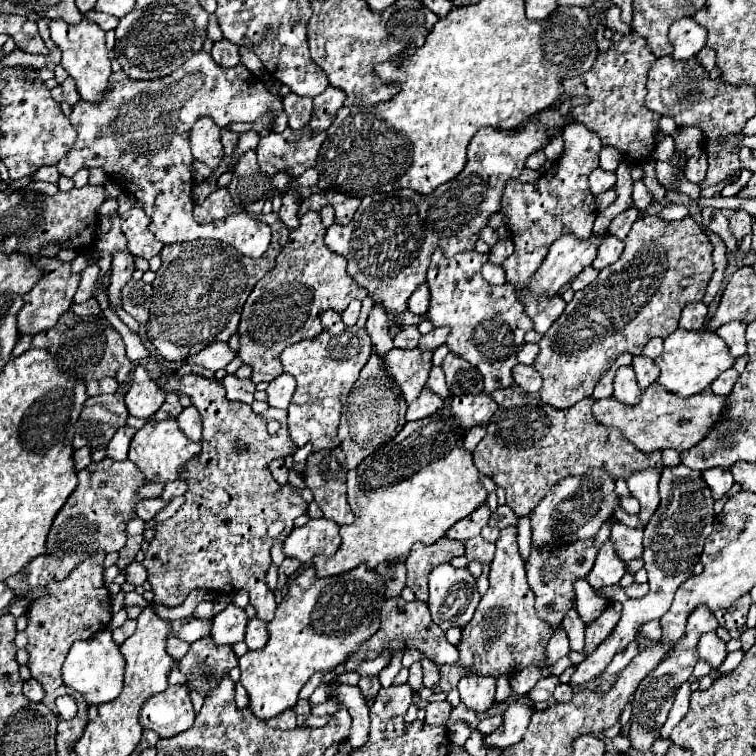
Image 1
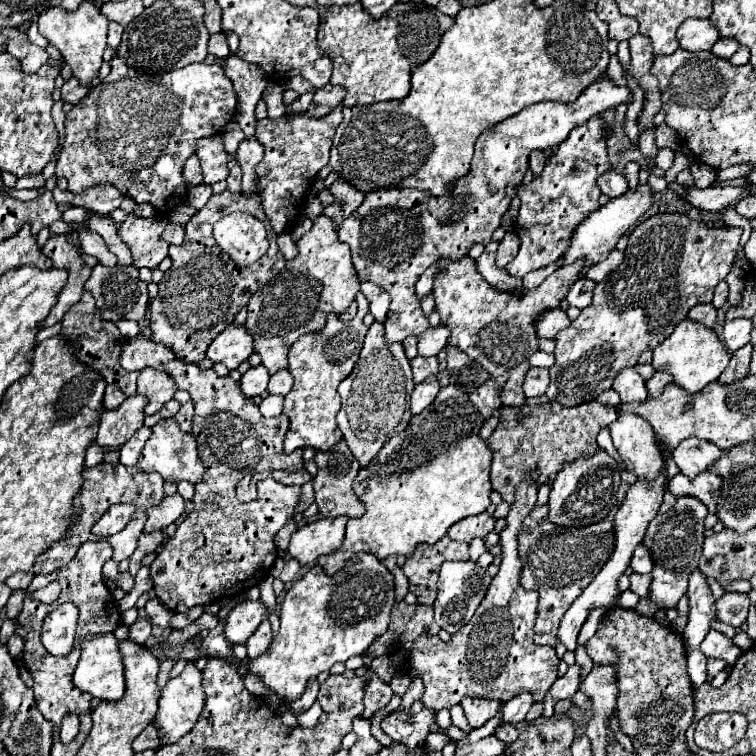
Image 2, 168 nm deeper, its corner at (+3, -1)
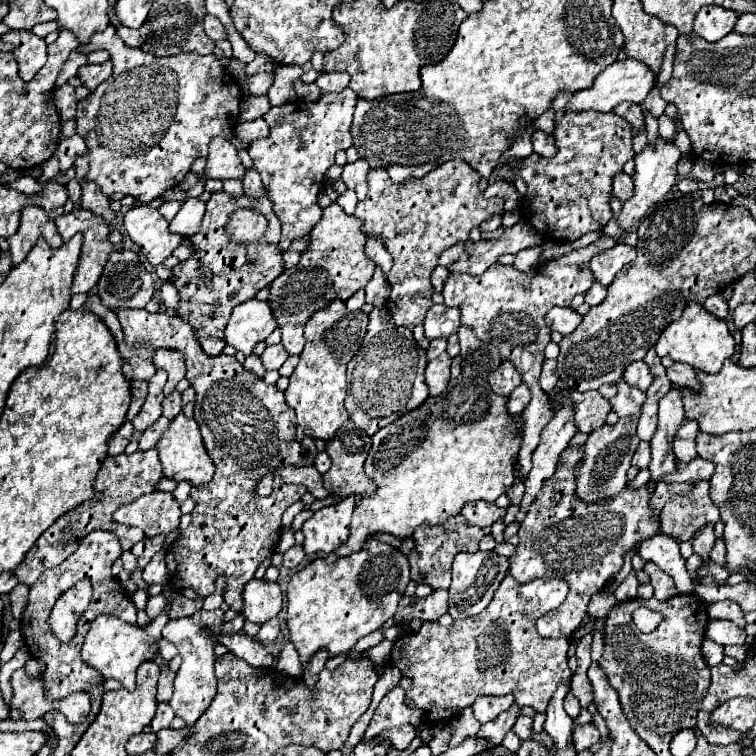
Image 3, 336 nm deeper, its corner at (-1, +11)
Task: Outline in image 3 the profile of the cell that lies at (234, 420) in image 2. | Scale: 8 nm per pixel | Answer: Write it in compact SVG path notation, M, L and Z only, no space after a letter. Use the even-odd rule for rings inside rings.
M116 308L114 312L124 328L128 344L148 342L154 348L164 346L184 352L188 368L186 380L196 390L194 418L216 466L212 484L190 490L196 508L192 510L192 524L180 534L176 548L168 556L170 588L186 598L206 598L216 590L218 576L224 576L224 598L231 609L240 613L246 582L254 578L260 562L276 550L284 511L308 492L306 486L284 484L281 477L273 473L272 494L268 497L256 494L256 484L268 470L266 438L296 436L294 412L276 384L266 384L264 378L246 370L234 356L204 354L194 328L178 316L166 312L152 314L136 308Z

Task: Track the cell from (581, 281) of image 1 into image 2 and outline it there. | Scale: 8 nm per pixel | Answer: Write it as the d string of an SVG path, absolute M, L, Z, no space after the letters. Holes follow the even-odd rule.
M586 276L576 280L576 284L572 284L572 288L570 288L568 296L566 296L568 304L572 304L576 308L586 308L590 304L590 300L592 300L592 288L594 288L594 282L588 280Z

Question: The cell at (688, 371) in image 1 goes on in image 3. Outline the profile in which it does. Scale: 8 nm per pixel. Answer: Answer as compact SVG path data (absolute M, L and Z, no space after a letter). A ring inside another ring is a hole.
M688 302L686 308L682 310L682 316L668 324L668 328L660 334L658 342L656 342L656 352L658 356L670 356L674 362L684 362L690 364L696 370L702 372L718 372L724 364L724 360L728 360L734 354L736 342L732 338L732 334L728 332L728 326L724 320L712 316L702 304L698 302Z

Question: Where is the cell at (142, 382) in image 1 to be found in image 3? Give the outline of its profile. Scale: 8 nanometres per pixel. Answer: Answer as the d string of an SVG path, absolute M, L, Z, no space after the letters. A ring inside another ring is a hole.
M158 348L154 354L154 364L156 368L164 368L168 372L168 382L164 386L164 394L172 394L176 384L186 376L186 364L184 364L184 354L172 348Z

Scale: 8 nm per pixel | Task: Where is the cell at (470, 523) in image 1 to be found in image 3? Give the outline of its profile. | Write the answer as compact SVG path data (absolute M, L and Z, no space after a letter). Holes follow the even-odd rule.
M468 502L460 510L460 514L468 520L468 524L486 528L486 526L492 526L494 522L502 520L506 514L506 508L498 508L496 504L490 504L490 502Z

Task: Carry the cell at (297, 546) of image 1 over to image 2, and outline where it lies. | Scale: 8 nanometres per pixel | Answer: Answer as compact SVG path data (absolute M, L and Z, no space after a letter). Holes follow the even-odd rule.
M338 516L338 518L320 518L306 524L304 528L292 534L288 552L302 566L316 562L316 558L322 554L336 552L344 540L346 520L348 518Z

